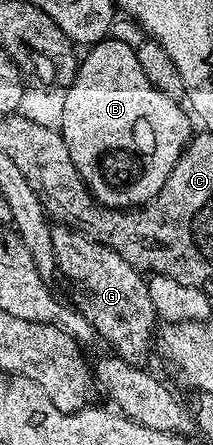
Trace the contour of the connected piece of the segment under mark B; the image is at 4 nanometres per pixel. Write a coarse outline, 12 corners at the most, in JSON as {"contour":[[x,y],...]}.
{"contour":[[101,40],[61,134],[102,207],[148,203],[192,116]]}

